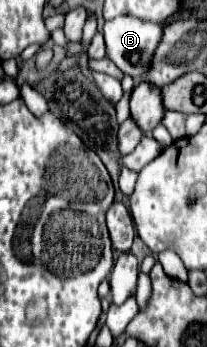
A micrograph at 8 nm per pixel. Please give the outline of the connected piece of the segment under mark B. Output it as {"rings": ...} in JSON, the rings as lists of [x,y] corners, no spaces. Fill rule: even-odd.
{"rings":[[[133,16],[107,20],[103,26],[107,58],[125,74],[141,78],[149,68],[149,60],[159,44],[161,32],[161,24],[143,22]]]}

